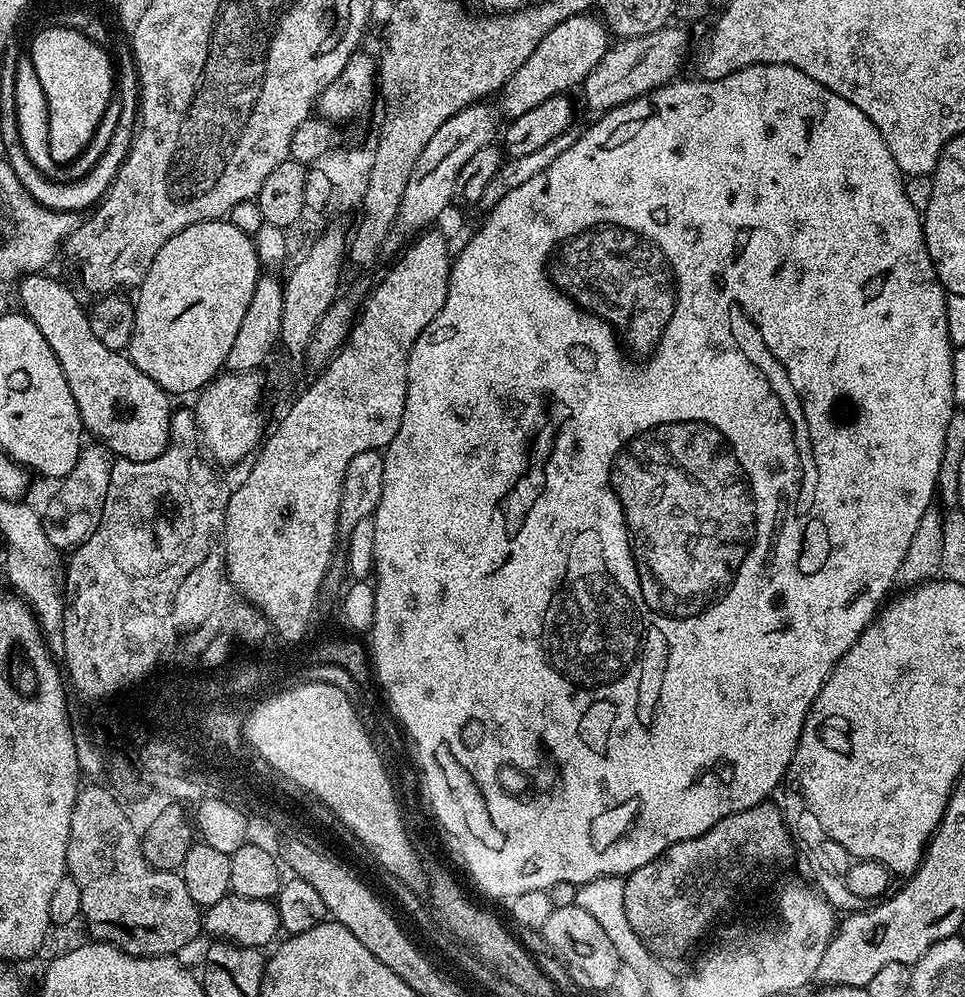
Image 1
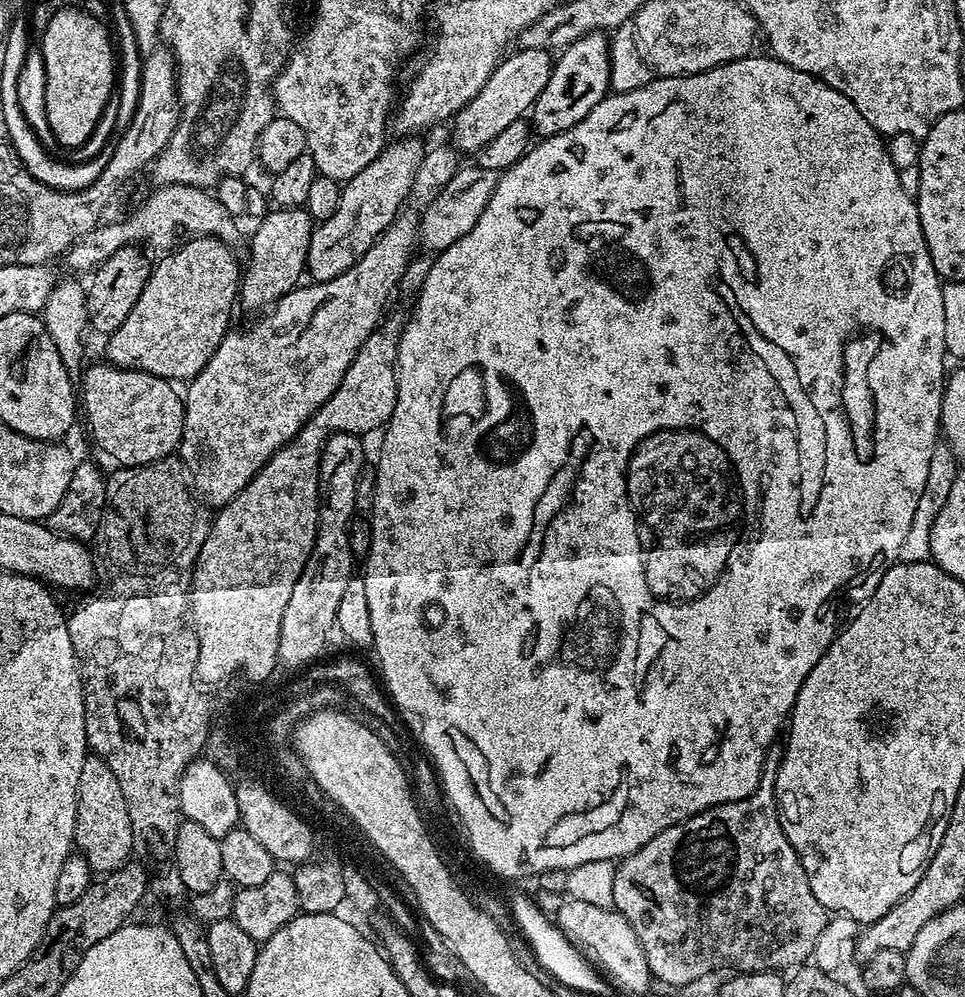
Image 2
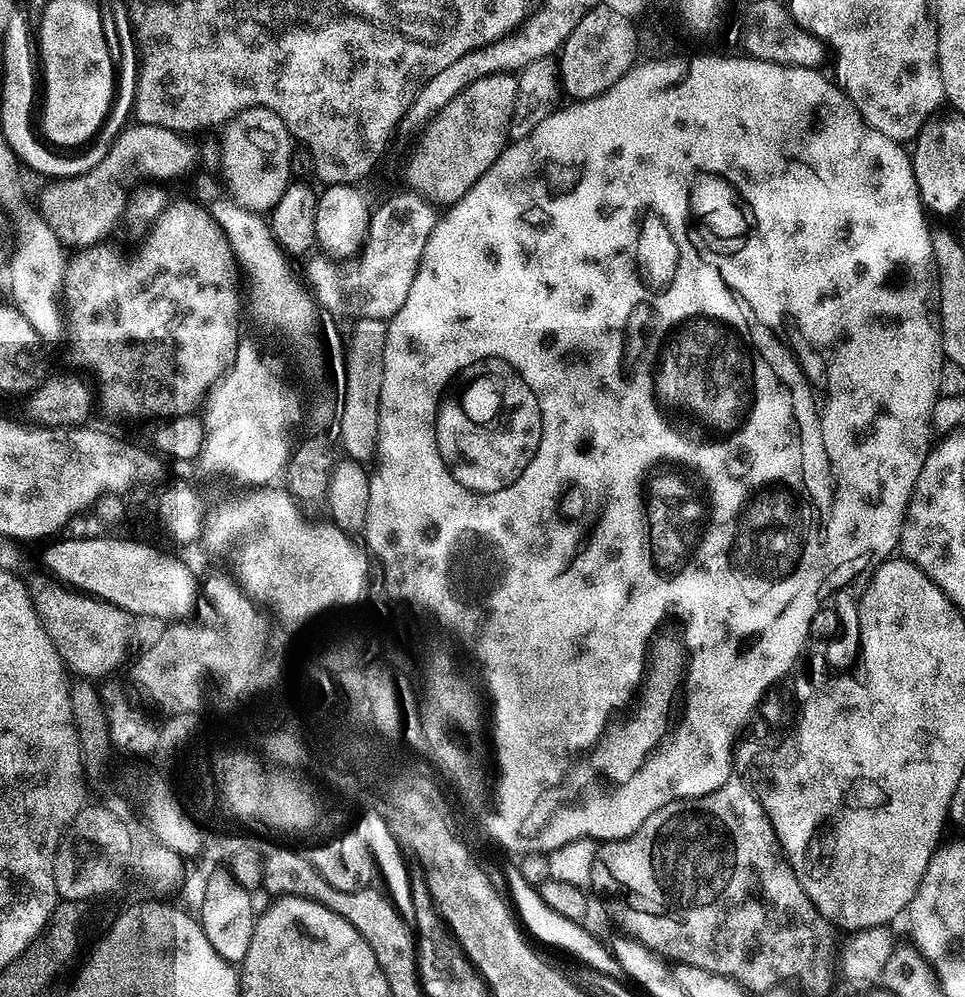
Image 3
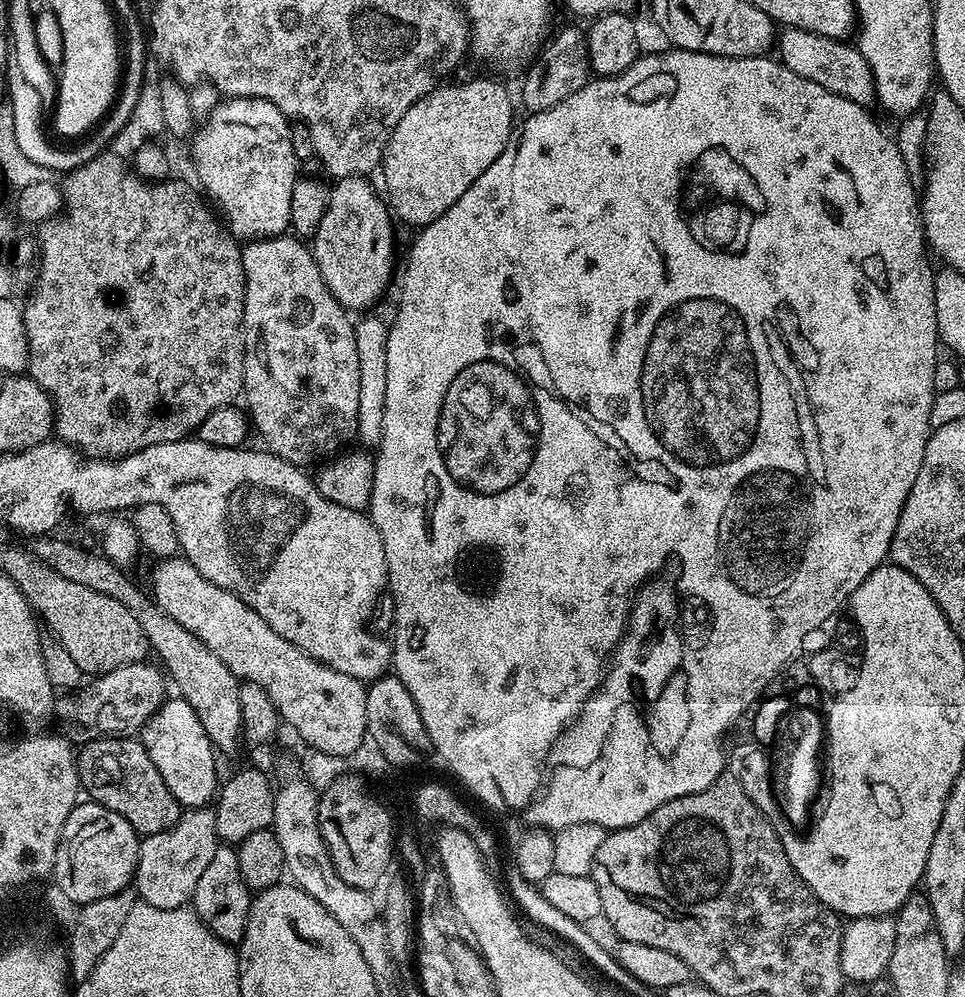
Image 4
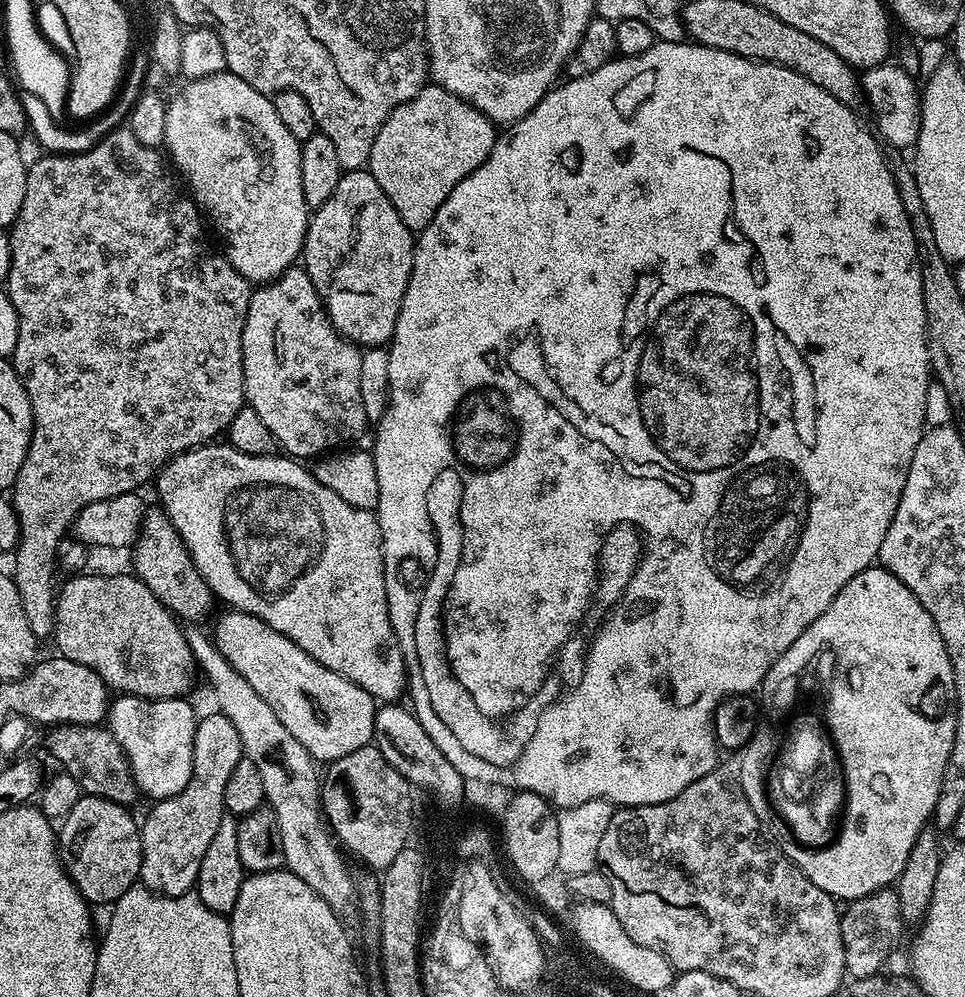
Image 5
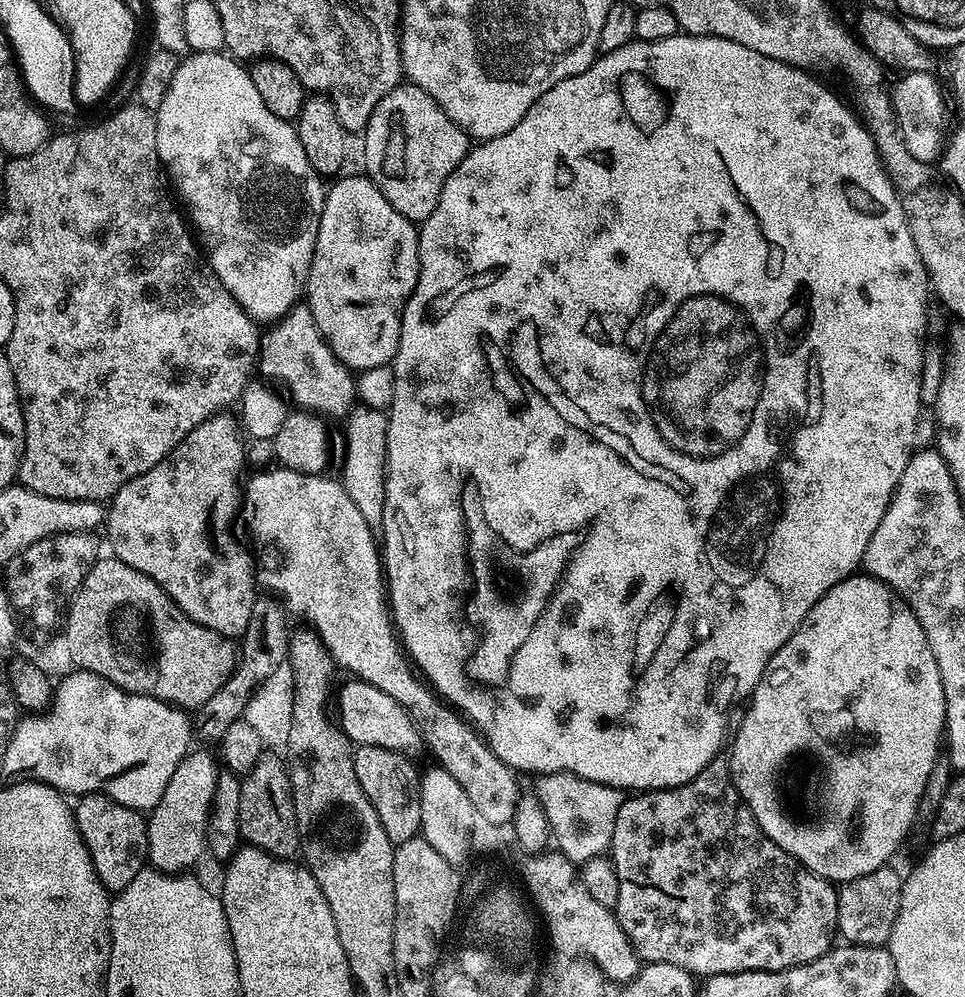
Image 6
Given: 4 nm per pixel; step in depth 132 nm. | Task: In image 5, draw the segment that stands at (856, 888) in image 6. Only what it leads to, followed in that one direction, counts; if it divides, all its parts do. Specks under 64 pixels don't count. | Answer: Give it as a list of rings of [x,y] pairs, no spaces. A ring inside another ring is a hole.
[[[879,888],[874,894],[866,894],[866,898],[851,901],[840,917],[847,975],[853,981],[877,975],[900,940],[900,928],[902,921],[898,894],[892,888]]]

